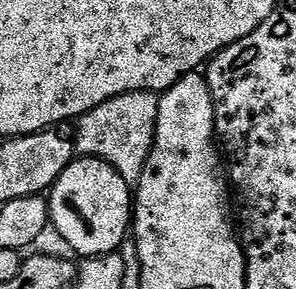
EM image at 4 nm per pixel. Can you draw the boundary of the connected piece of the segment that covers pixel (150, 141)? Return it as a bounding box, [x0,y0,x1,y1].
[73,90,159,188]

